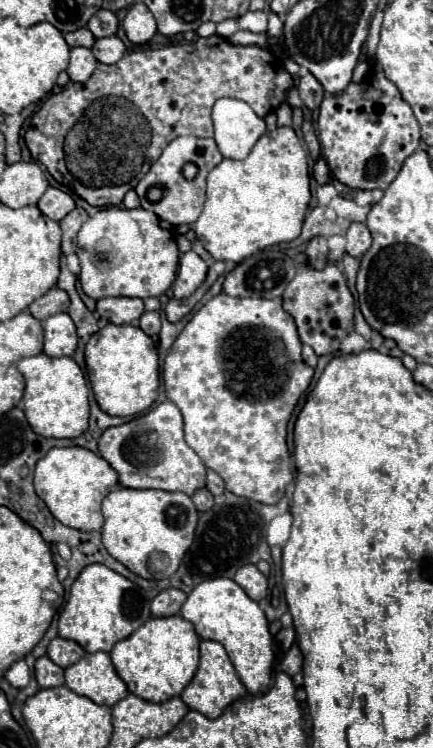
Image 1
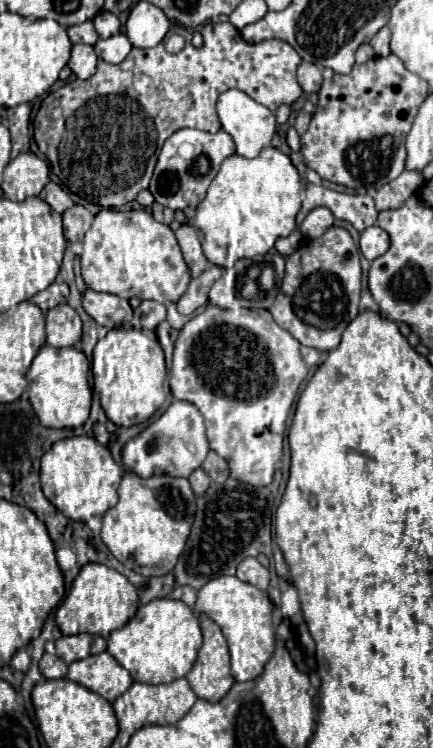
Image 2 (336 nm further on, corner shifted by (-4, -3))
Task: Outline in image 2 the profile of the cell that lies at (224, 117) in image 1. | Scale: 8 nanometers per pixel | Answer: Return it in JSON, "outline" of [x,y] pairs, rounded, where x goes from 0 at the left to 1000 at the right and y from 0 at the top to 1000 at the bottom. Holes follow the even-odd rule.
{"outline":[[[557,120],[515,123],[506,128],[506,136],[501,136],[501,152],[510,160],[510,171],[538,184],[552,209],[589,211],[607,198],[617,198],[626,193],[626,184],[630,184],[635,171],[640,171],[635,152],[621,144],[589,136],[584,131],[575,131],[566,123],[557,123]]]}

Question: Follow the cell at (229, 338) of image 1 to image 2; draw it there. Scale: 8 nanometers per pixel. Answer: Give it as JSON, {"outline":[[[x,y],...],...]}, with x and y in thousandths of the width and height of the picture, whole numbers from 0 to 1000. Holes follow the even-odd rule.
{"outline":[[[483,406],[473,417],[436,428],[413,444],[390,497],[395,527],[409,535],[432,535],[455,543],[473,559],[483,599],[524,615],[533,639],[561,647],[621,650],[640,628],[640,618],[654,610],[658,564],[686,521],[714,500],[691,465],[691,455],[649,439],[621,414],[557,412],[552,420],[533,420],[529,414]]]}

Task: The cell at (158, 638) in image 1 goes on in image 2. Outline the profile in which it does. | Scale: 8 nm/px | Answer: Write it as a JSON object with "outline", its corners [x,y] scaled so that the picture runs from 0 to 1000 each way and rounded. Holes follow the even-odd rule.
{"outline":[[[367,799],[321,813],[312,826],[279,842],[256,845],[247,872],[326,914],[390,914],[427,906],[469,861],[460,826],[436,810],[395,799]]]}

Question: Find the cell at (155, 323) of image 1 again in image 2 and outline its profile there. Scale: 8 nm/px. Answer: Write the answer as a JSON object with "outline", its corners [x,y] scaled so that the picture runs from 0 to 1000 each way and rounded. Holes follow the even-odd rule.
{"outline":[[[358,401],[326,404],[321,412],[312,412],[312,433],[330,441],[358,441],[381,428],[381,409]]]}

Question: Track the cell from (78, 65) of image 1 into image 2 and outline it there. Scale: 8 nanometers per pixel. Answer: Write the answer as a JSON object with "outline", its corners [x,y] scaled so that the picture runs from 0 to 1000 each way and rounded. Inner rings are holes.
{"outline":[[[173,59],[164,64],[164,80],[159,80],[159,91],[169,94],[169,99],[187,107],[201,107],[219,99],[224,94],[224,75],[215,70],[215,61],[201,59]]]}

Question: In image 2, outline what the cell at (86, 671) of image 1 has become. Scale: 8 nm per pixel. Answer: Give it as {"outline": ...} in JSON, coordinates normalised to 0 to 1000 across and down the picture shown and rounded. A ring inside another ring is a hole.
{"outline":[[[252,872],[201,877],[159,888],[155,906],[215,922],[252,939],[275,933],[307,914],[303,901]]]}

